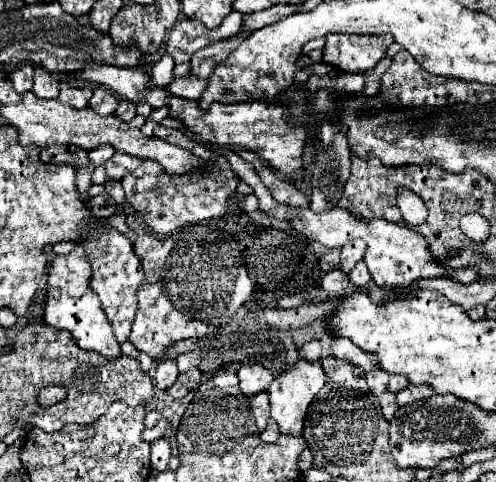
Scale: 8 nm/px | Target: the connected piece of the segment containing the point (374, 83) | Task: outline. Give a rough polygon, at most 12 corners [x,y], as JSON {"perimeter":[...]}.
{"perimeter":[[384,57],[372,71],[366,71],[364,95],[372,97],[380,89],[380,79],[390,67]]}

